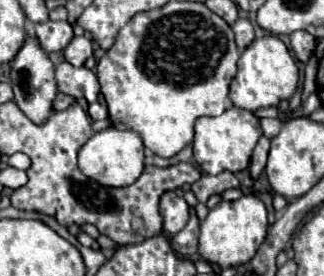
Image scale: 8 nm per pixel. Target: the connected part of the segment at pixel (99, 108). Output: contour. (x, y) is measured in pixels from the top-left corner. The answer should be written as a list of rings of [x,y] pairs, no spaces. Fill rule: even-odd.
[[[99,99],[99,101],[91,103],[91,105],[89,105],[89,115],[91,115],[93,121],[97,121],[97,119],[107,119],[107,105],[105,105],[105,101]]]

